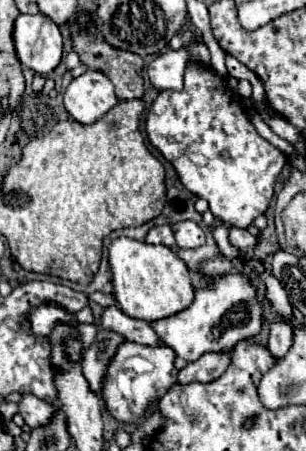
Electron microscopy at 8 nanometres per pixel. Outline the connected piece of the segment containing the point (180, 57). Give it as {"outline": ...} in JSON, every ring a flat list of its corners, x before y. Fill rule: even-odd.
{"outline":[[204,43,190,45,188,49,170,49,162,55,158,55,154,61,148,63,146,73,154,89,182,89,182,77,184,77,184,67,186,59,198,59,198,63,210,63,210,53]]}

